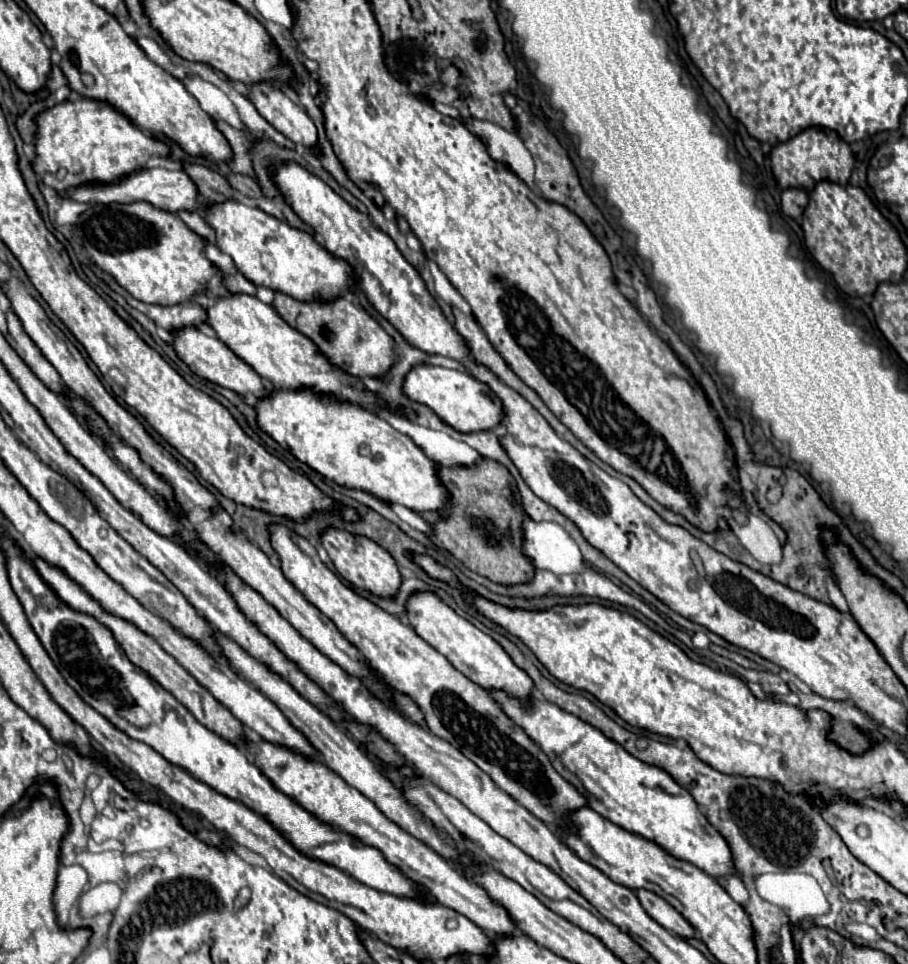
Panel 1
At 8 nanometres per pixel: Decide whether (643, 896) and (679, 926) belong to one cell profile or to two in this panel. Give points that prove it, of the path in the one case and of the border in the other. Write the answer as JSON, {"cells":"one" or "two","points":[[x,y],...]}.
{"cells":"one","points":[[655,898]]}

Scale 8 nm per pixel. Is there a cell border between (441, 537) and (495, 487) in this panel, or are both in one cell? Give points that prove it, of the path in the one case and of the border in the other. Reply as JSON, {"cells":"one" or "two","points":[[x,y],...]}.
{"cells":"one","points":[[477,481]]}

